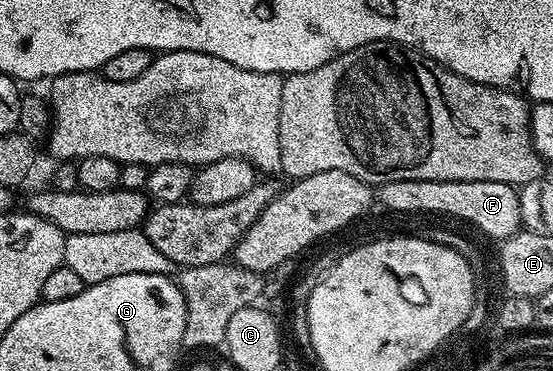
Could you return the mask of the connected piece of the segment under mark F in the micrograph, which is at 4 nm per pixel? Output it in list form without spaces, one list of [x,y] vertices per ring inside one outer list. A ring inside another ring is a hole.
[[[389,181],[376,193],[377,200],[386,204],[385,208],[403,215],[409,213],[443,213],[446,217],[455,217],[458,221],[467,221],[475,225],[482,233],[495,237],[498,243],[522,229],[520,199],[518,189],[508,183],[488,183],[487,181]]]

